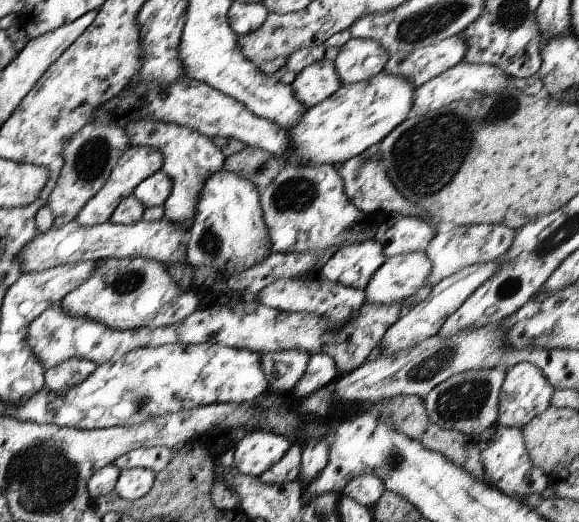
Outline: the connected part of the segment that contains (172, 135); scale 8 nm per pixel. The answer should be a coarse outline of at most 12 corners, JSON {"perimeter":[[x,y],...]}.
{"perimeter":[[127,123],[130,146],[153,147],[173,181],[164,217],[190,229],[221,149],[177,123]]}

